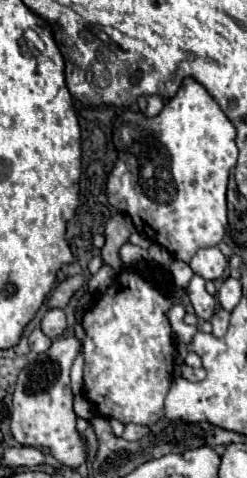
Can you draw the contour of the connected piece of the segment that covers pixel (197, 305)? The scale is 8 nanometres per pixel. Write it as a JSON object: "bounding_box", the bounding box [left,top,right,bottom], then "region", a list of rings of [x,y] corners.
{"bounding_box":[187,275,215,321],"region":[[[193,275],[193,279],[189,281],[189,287],[187,287],[187,295],[191,299],[191,305],[197,313],[197,317],[203,321],[209,321],[215,311],[215,297],[207,293],[205,279],[201,275]]]}

